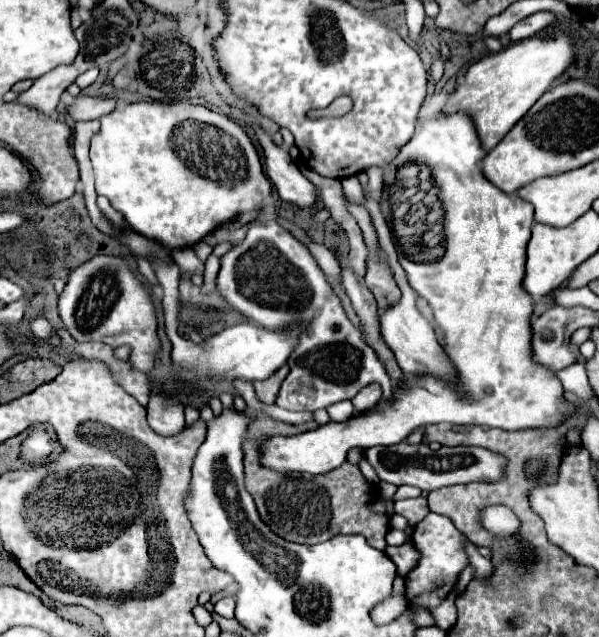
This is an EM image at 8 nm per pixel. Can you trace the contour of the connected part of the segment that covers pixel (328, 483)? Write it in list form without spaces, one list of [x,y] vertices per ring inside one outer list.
[[[263,411],[249,413],[253,419],[249,423],[247,439],[243,445],[245,453],[245,487],[251,493],[251,497],[257,501],[257,509],[265,525],[277,533],[279,537],[303,543],[303,545],[315,545],[321,541],[327,541],[335,535],[351,535],[361,533],[367,543],[375,549],[385,549],[385,535],[387,535],[387,517],[375,515],[367,509],[367,503],[371,497],[375,497],[375,485],[371,485],[359,471],[357,465],[345,463],[343,467],[323,473],[323,475],[303,475],[303,473],[289,473],[281,475],[275,471],[267,471],[259,465],[259,441],[263,441],[269,435],[295,435],[301,431],[315,429],[317,423],[301,423],[301,425],[287,425],[283,421],[277,421],[269,417]]]

